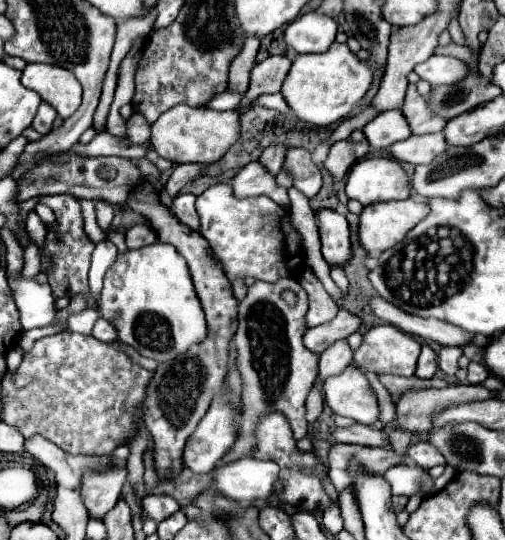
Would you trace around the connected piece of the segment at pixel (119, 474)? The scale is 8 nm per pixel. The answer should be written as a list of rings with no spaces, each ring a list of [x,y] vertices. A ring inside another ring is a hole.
[[[117,464],[103,472],[83,476],[83,502],[91,518],[103,520],[121,496],[121,488],[127,476],[127,468]]]

